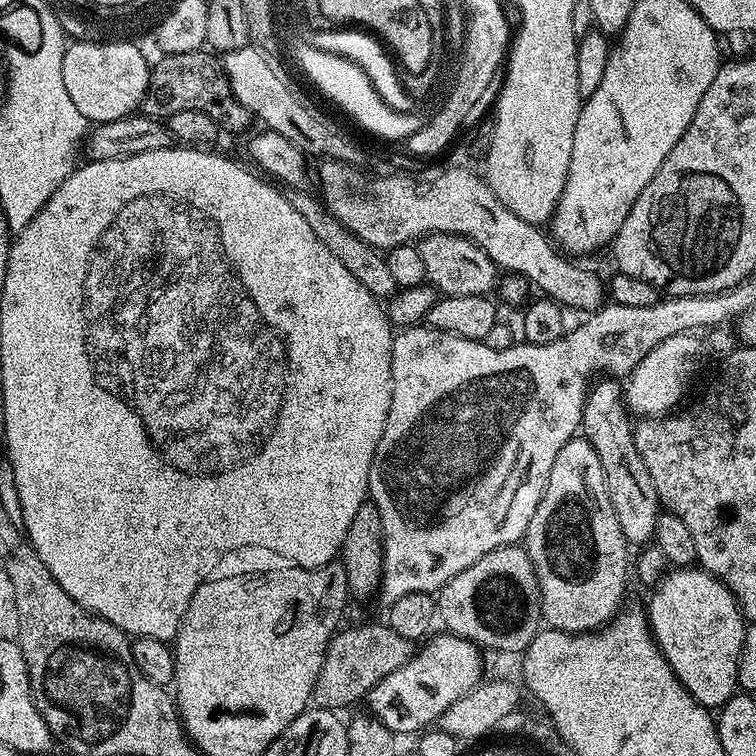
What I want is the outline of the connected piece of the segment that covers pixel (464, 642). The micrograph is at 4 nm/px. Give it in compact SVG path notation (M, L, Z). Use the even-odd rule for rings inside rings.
M433 635L424 649L413 651L412 656L394 674L386 674L368 691L367 711L394 734L413 732L419 734L435 725L442 713L458 698L465 696L481 683L478 645L461 636ZM432 640L432 641L431 641ZM477 652L477 653L476 653Z

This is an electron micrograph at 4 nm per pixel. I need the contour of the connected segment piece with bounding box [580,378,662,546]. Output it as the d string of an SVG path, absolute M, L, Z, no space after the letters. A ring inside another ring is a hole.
M600 378L589 387L580 419L580 432L583 439L598 450L598 462L602 462L602 474L606 474L610 506L614 506L622 534L629 545L647 545L655 537L662 505L650 479L650 470L646 470L646 462L642 462L642 454L638 454L634 420L624 402L624 384L619 379Z

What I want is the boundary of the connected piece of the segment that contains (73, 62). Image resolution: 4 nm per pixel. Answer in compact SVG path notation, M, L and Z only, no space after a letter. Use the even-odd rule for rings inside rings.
M80 40L65 47L62 58L62 82L66 82L66 91L70 93L70 102L78 106L82 114L93 125L114 122L123 116L131 116L143 105L144 95L148 89L149 60L142 56L138 46L127 40L101 43L94 40Z

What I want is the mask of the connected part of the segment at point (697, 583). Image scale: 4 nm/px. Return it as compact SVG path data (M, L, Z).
M699 566L669 571L653 592L652 601L646 604L646 615L656 645L688 693L702 707L718 710L738 692L738 654L746 627L740 603L718 577Z

